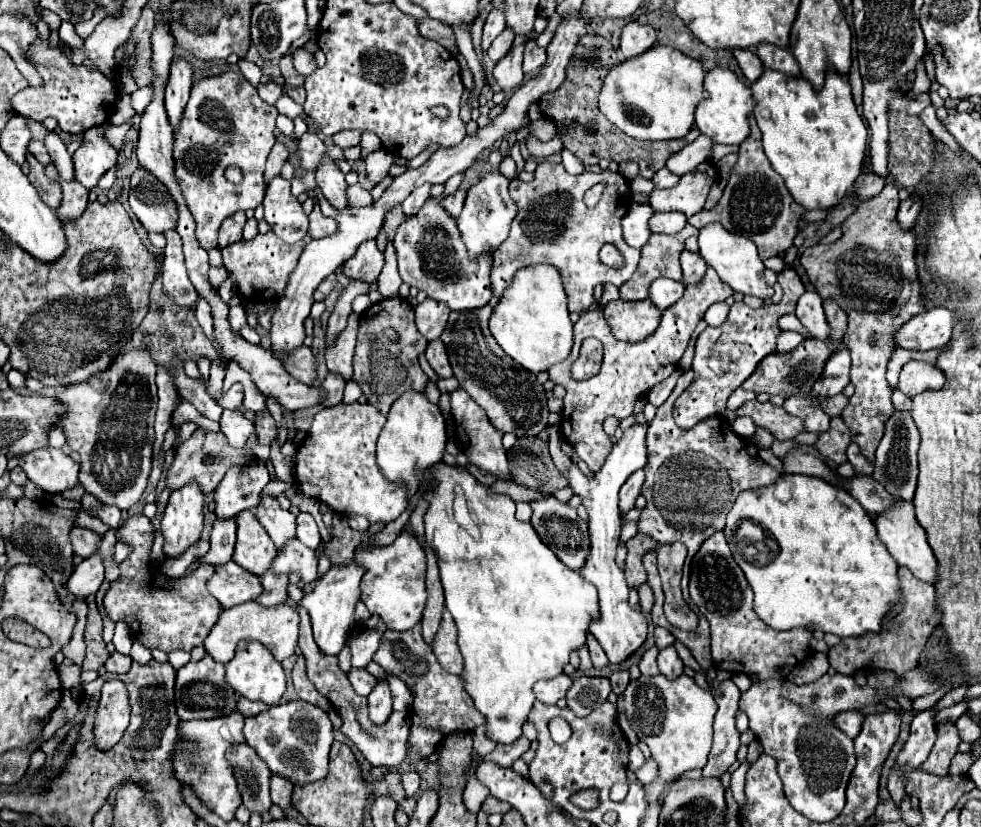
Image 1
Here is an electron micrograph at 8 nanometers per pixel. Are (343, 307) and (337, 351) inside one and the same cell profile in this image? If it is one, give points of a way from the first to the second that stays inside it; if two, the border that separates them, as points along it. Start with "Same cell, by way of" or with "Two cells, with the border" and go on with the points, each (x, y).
Two cells, with the border (327, 345), (330, 345), (334, 338), (342, 330), (346, 329), (350, 314), (353, 313)

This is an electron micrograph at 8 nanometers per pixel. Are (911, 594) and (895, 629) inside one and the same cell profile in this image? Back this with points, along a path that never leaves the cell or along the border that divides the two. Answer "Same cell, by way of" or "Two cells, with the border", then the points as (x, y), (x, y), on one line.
Same cell, by way of (898, 620)

